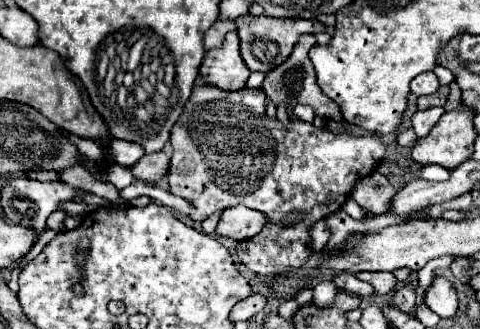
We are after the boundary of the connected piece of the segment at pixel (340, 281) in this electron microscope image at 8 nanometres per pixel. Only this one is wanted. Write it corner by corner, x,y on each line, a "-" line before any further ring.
337,274
337,276
333,276
333,284
335,284
339,290
345,290
345,292
355,294
355,296
361,296
361,298
373,294
371,284
357,280
353,274

